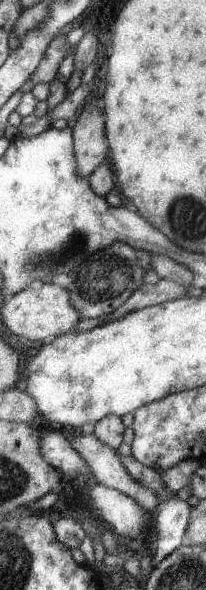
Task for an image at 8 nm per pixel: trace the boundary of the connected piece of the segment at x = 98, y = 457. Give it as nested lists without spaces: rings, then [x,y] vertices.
[[[94,433],[75,436],[71,442],[75,442],[75,451],[90,464],[97,484],[122,491],[141,504],[143,510],[152,512],[157,507],[158,495],[133,479],[121,464],[118,452],[105,446]]]

